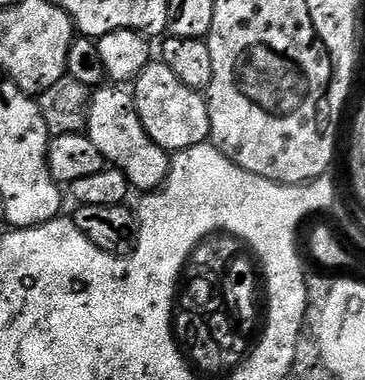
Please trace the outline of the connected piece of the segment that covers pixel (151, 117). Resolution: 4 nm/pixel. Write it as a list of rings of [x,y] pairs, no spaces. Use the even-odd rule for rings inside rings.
[[[152,60],[145,71],[135,78],[133,96],[135,110],[145,131],[149,131],[149,139],[153,139],[157,147],[166,149],[168,154],[174,155],[194,145],[202,145],[210,138],[211,124],[206,96],[198,89],[185,87],[185,83],[181,83],[181,79],[177,79],[177,75],[173,75],[173,71],[169,71],[162,60]]]

